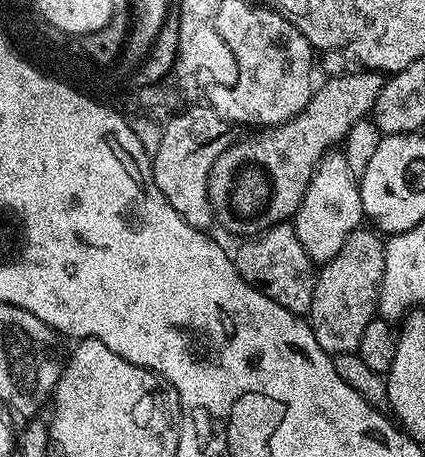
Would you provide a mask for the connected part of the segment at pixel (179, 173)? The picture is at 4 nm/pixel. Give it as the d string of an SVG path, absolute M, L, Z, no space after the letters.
M189 105L187 109L174 114L163 123L162 145L159 146L156 154L151 155L152 175L154 184L158 184L158 192L162 192L162 196L166 196L170 208L174 208L174 212L178 212L178 216L182 216L182 220L186 220L186 224L190 224L196 230L207 231L208 225L211 227L214 222L212 205L208 199L208 181L210 172L214 168L214 160L218 160L218 156L222 156L224 149L230 145L230 137L228 138L230 126L222 115L212 109L211 105L196 105Z

